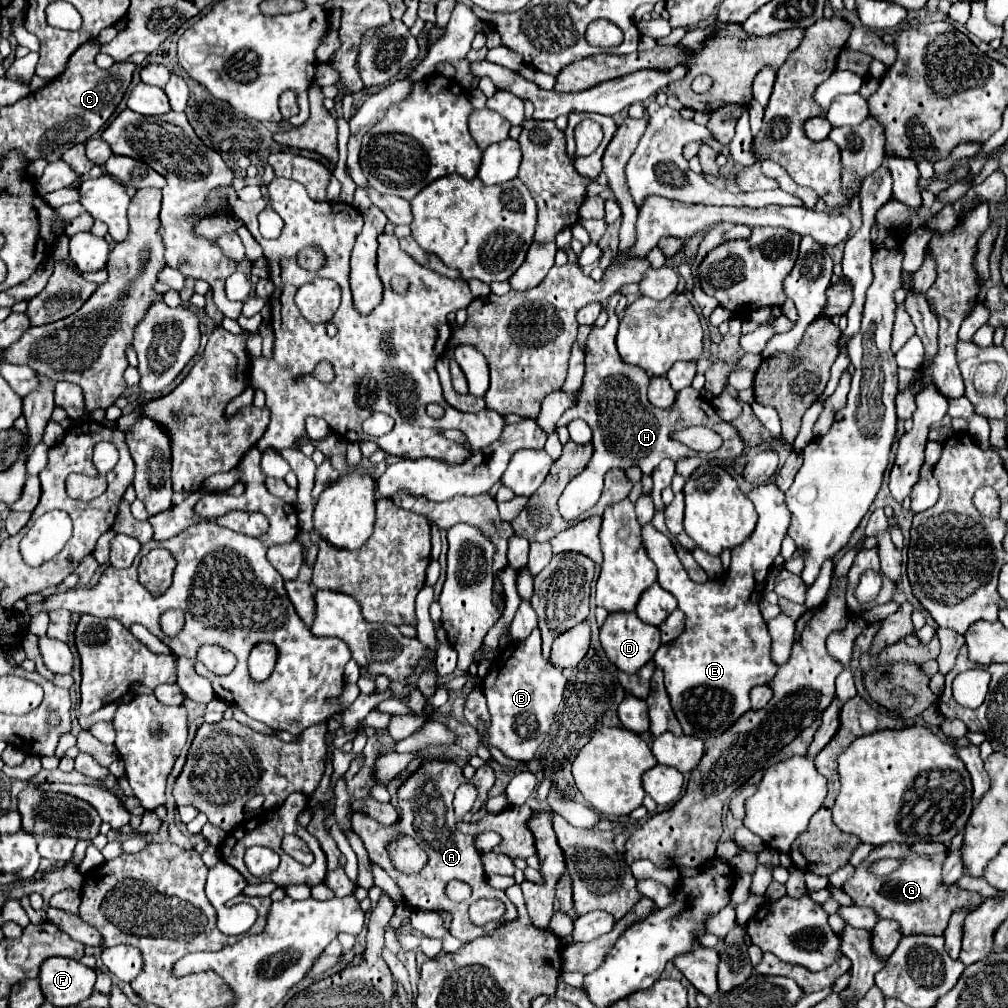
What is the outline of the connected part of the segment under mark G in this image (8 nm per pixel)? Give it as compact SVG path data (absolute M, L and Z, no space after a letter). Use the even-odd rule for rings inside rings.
M882 844L882 846L874 846L874 850L862 860L862 864L856 866L854 876L842 884L842 890L852 898L852 902L856 906L872 908L878 914L878 918L896 920L900 924L902 934L914 934L914 932L942 934L954 908L962 908L962 906L978 908L978 904L982 902L982 896L978 892L962 890L954 884L960 876L962 876L962 862L960 862L958 850L950 852L946 856L946 860L940 858L940 862L938 862L936 856L914 854L904 844ZM886 856L904 858L904 864L894 874L876 878L874 874L870 874L868 868L876 858L886 858ZM940 868L942 868L942 882L940 882ZM946 884L950 884L950 886L946 886Z

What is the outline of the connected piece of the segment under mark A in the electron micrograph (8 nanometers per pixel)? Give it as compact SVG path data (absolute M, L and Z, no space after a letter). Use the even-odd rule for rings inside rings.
M436 758L436 760L422 760L420 768L416 772L412 772L402 786L398 788L398 806L400 806L400 818L398 822L384 826L380 822L370 820L366 814L362 812L354 812L352 816L352 828L354 832L362 838L364 848L368 850L368 856L374 864L382 866L392 880L398 884L398 888L402 890L402 896L406 900L408 906L418 908L418 910L438 910L438 912L450 912L452 914L452 926L450 926L450 934L462 942L470 942L476 940L478 936L486 936L488 932L496 930L496 928L478 928L470 922L468 918L468 902L452 902L446 898L444 888L450 880L462 880L466 884L472 886L472 898L470 900L478 900L478 898L500 898L500 900L508 900L506 894L502 890L494 890L490 884L486 884L486 874L480 862L480 852L474 846L474 836L464 836L460 830L456 830L454 826L454 810L452 810L452 800L454 800L454 792L460 784L464 782L474 782L474 786L478 788L478 798L474 808L464 816L464 820L470 820L474 812L478 812L486 800L488 800L488 792L496 782L494 770L490 766L486 768L478 768L472 776L472 780L466 780L466 776L462 774L462 768L448 758ZM396 834L408 834L412 836L426 852L428 852L428 866L418 872L418 874L402 874L398 872L392 862L388 860L386 854L386 844L390 842L390 838L394 838Z

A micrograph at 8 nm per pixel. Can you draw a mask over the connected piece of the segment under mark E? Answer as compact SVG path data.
M774 482L756 486L748 498L758 512L756 530L746 544L732 550L730 570L706 584L688 578L668 536L660 534L652 524L642 528L642 546L658 568L658 584L678 600L678 608L686 616L684 632L674 642L662 644L652 660L664 672L664 686L684 734L702 740L720 736L748 712L750 690L758 684L768 684L778 670L770 656L770 634L758 610L758 588L780 554L784 532L790 526L790 512L784 504L784 492Z

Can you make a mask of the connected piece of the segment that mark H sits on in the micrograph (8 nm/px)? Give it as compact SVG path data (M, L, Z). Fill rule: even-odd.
M619 290L612 295L608 302L608 322L604 328L594 328L588 336L586 342L586 374L584 374L584 384L582 384L582 392L576 398L576 404L572 408L568 408L562 418L558 420L558 426L566 426L570 420L580 418L584 420L590 428L592 428L592 448L594 454L590 458L590 464L586 466L584 472L580 472L562 492L560 500L558 500L558 510L560 516L566 522L574 522L578 520L578 516L590 508L596 506L600 494L602 494L602 478L608 470L612 468L630 468L630 466L638 466L642 470L642 474L652 474L652 470L664 460L664 458L672 458L672 460L680 460L686 456L698 456L704 460L734 460L742 454L744 444L736 432L734 426L730 426L728 422L724 422L714 406L692 386L684 388L682 392L678 392L678 402L668 408L656 408L648 402L646 390L648 390L648 376L646 372L642 372L642 368L634 368L626 362L622 362L622 358L618 356L616 350L616 330L618 330L618 316L614 312L616 306L622 296ZM688 426L706 426L714 432L718 432L722 436L722 446L712 452L712 454L704 454L704 452L696 452L690 450L688 446L684 446L682 442L678 442L672 434L676 430L688 428Z

